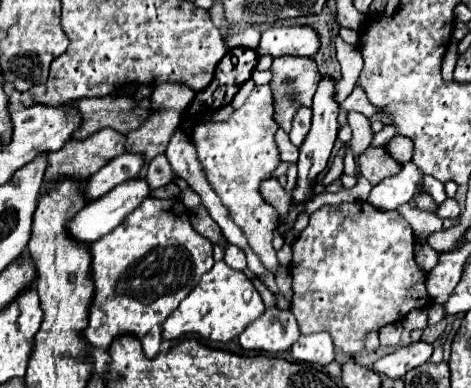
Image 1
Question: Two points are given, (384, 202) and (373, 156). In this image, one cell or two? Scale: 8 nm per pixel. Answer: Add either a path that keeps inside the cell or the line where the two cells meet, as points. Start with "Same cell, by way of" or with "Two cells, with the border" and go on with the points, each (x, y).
Two cells, with the border (374, 186), (378, 185), (380, 181), (383, 181), (384, 179), (393, 177), (394, 175), (400, 173), (400, 171), (402, 170), (402, 164)

